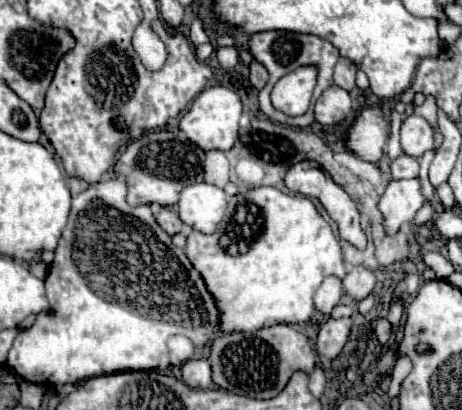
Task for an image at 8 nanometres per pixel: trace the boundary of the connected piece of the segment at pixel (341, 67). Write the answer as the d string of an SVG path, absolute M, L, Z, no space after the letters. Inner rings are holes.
M339 57L335 65L335 83L351 91L355 87L355 73L357 73L357 67L353 65L353 61L349 61L347 57Z

